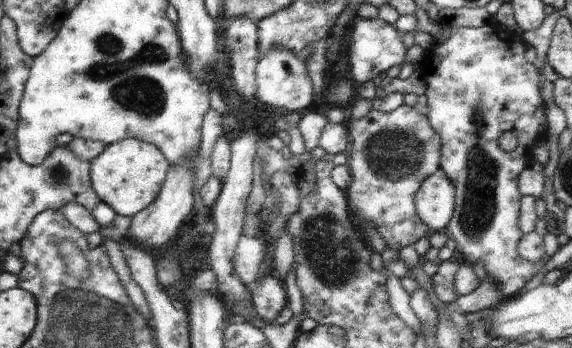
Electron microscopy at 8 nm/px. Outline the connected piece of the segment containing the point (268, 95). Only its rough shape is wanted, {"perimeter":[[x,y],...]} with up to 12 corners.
{"perimeter":[[272,48],[255,68],[258,104],[314,106],[306,62]]}

